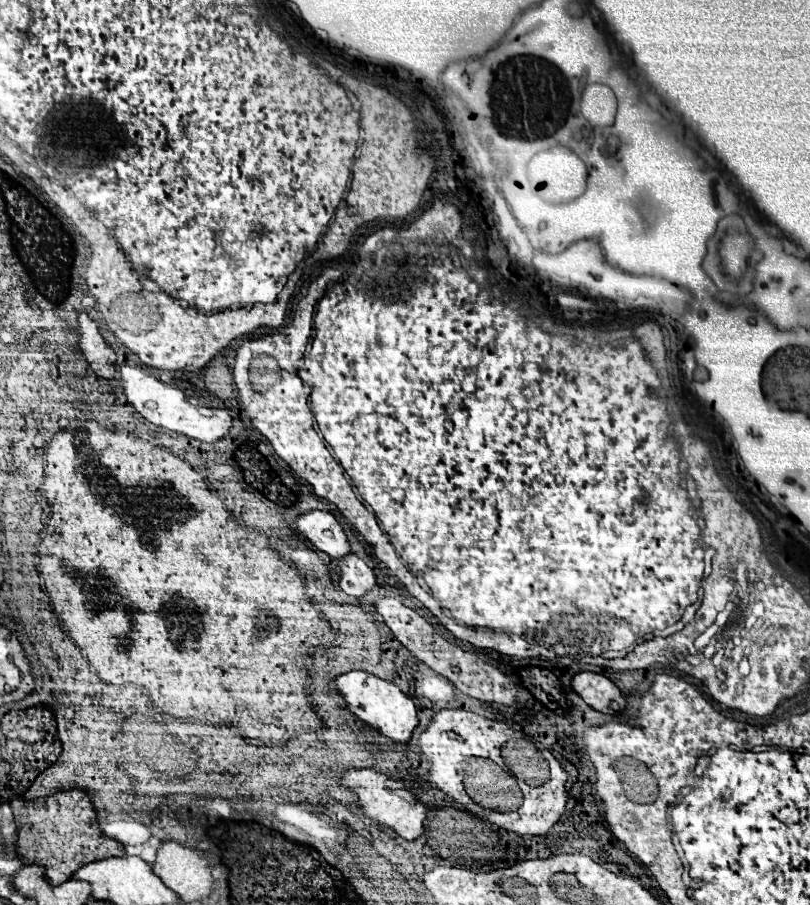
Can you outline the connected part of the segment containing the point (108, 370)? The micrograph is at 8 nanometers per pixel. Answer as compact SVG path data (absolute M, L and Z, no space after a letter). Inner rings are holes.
M79 313L77 321L77 333L79 333L79 349L91 363L91 369L103 377L103 379L115 379L117 375L117 355L115 351L107 345L103 335L99 333L97 323L87 315Z

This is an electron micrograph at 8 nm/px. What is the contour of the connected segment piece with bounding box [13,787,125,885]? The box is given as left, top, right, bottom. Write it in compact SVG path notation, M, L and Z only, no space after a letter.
M75 787L69 791L59 791L43 799L15 801L13 803L15 821L19 829L17 853L25 863L39 863L45 867L47 881L51 885L61 885L75 875L75 871L87 863L107 857L125 855L125 847L103 835L97 823L97 813L87 791Z

